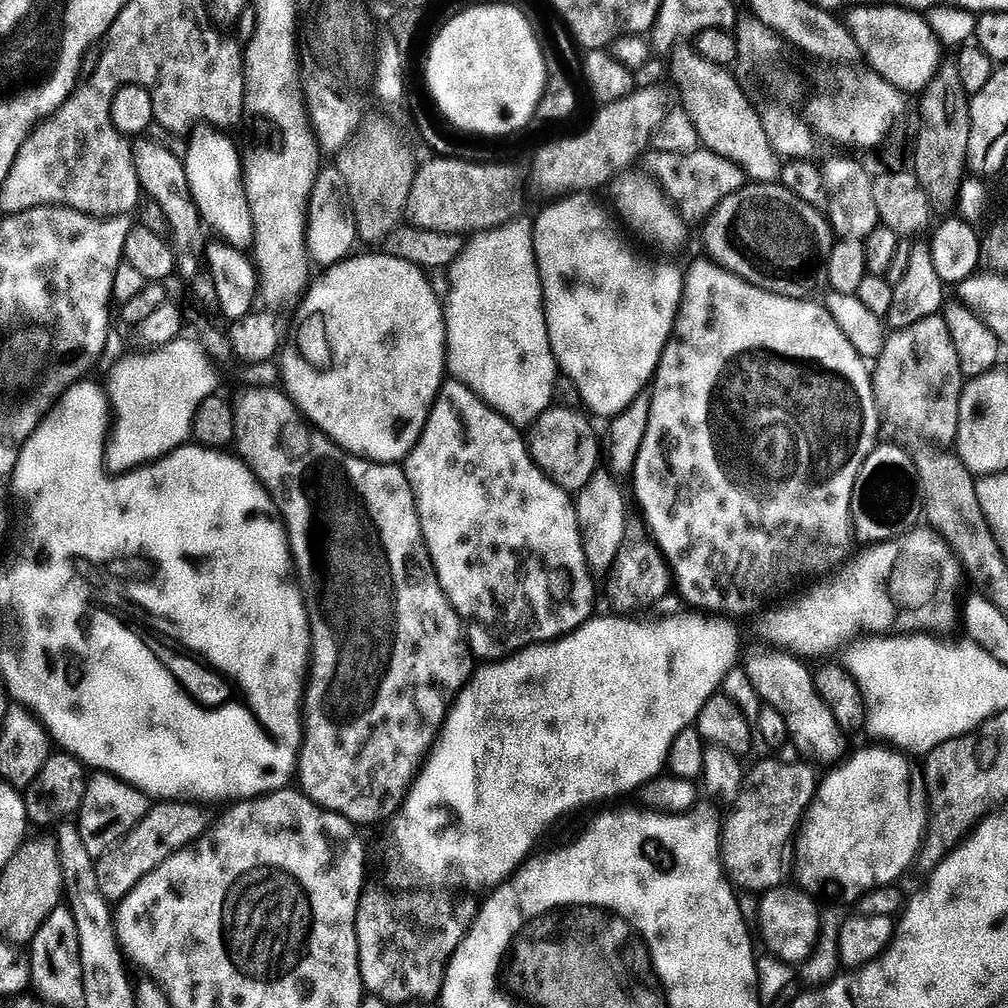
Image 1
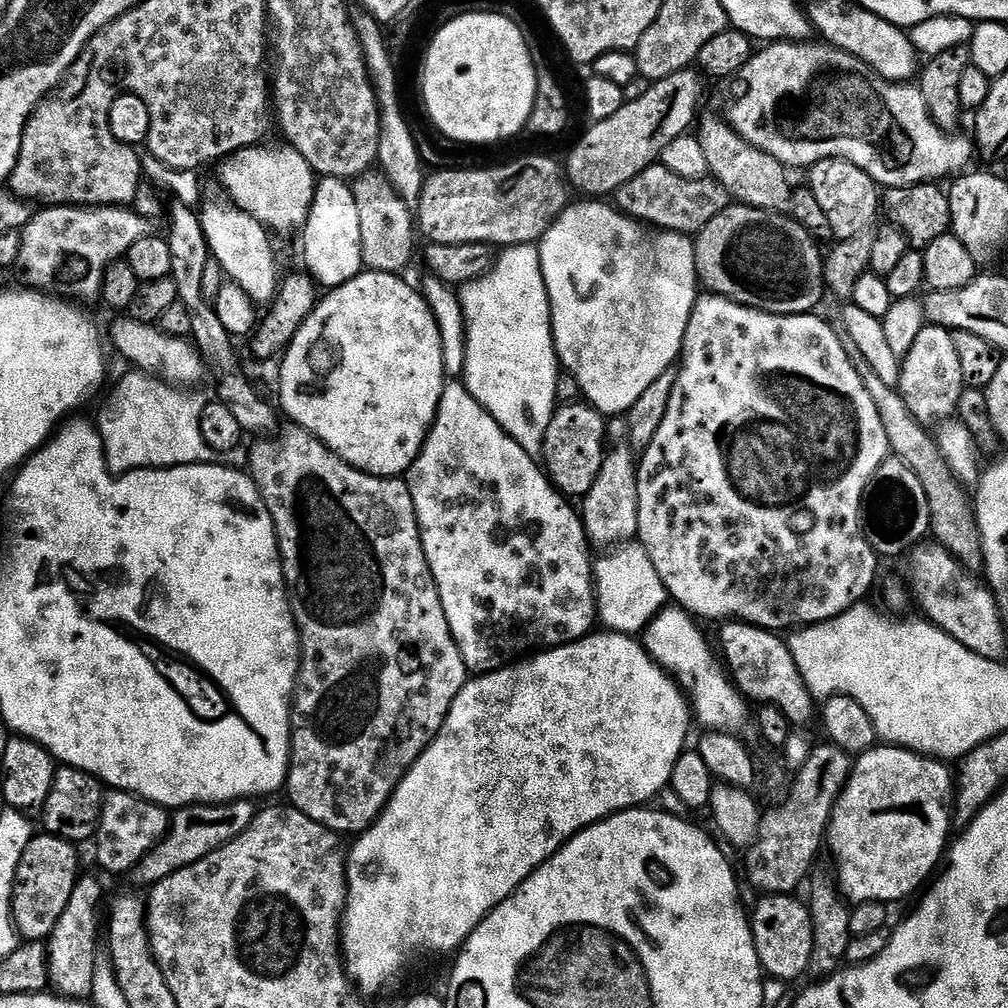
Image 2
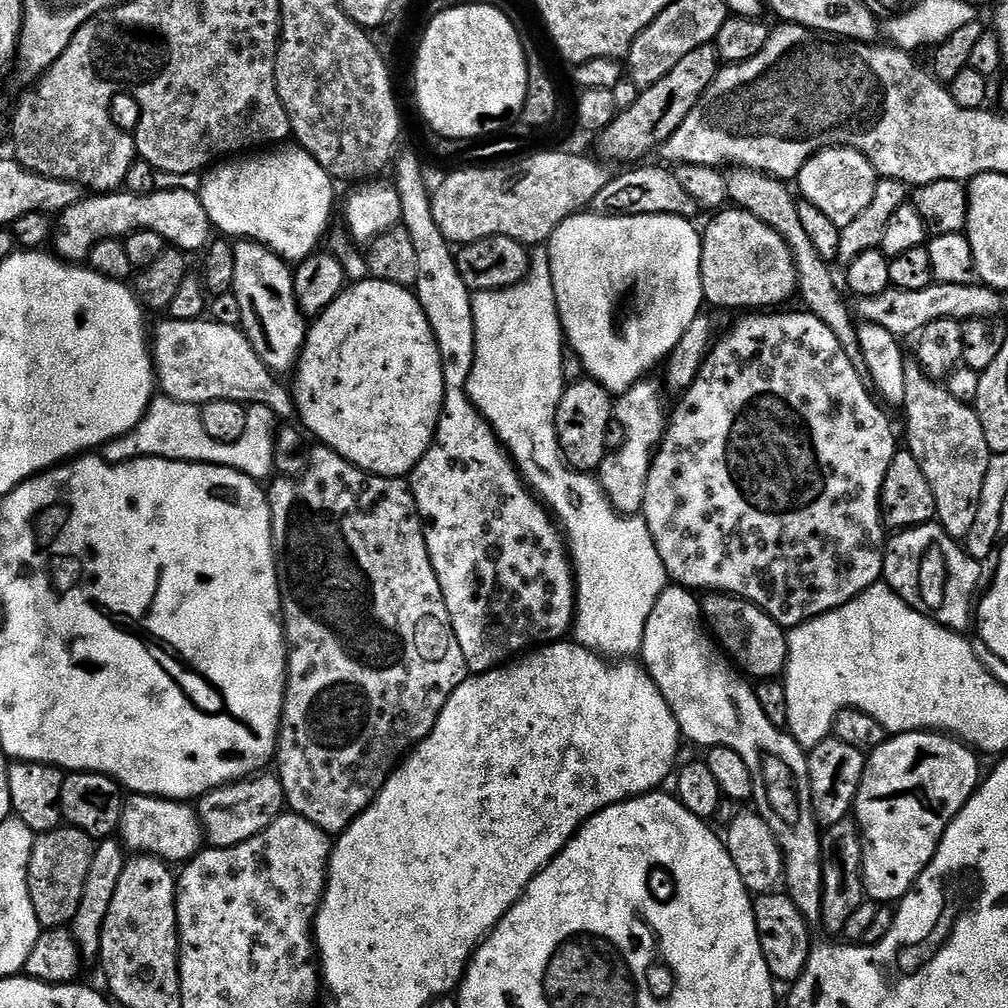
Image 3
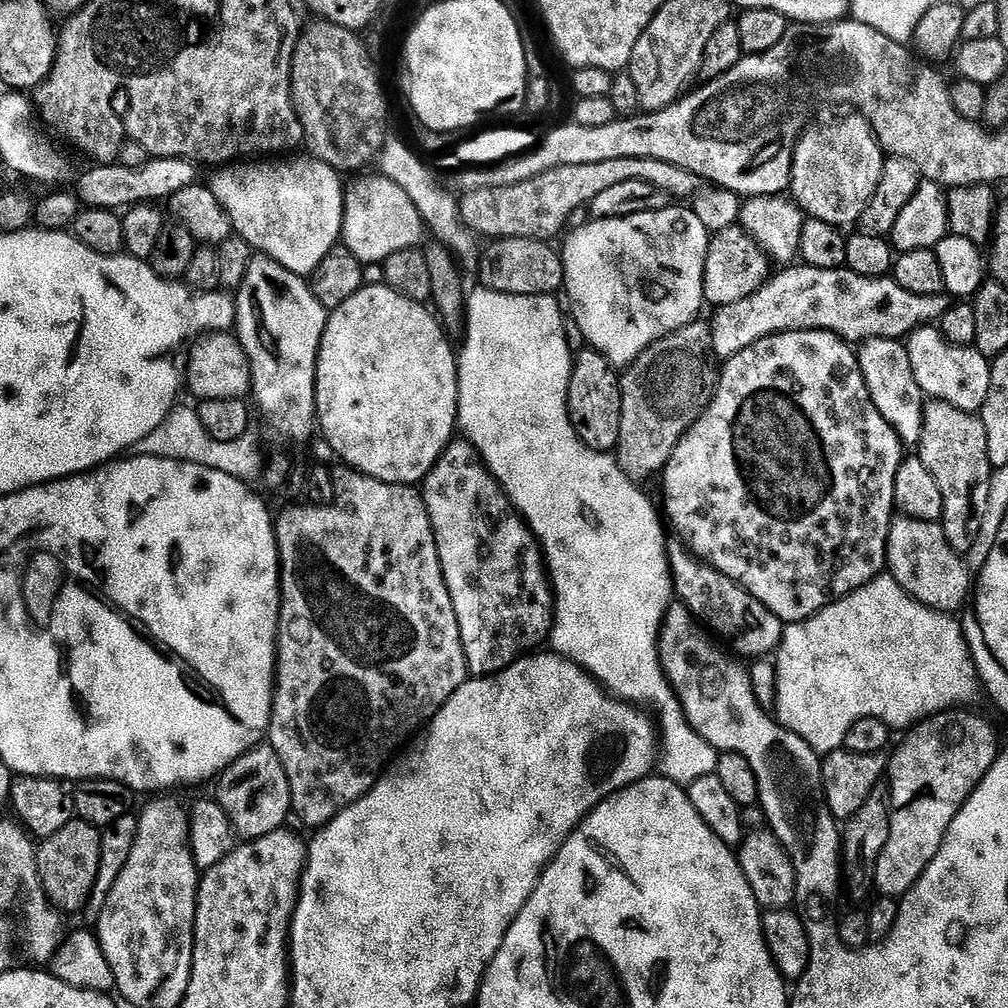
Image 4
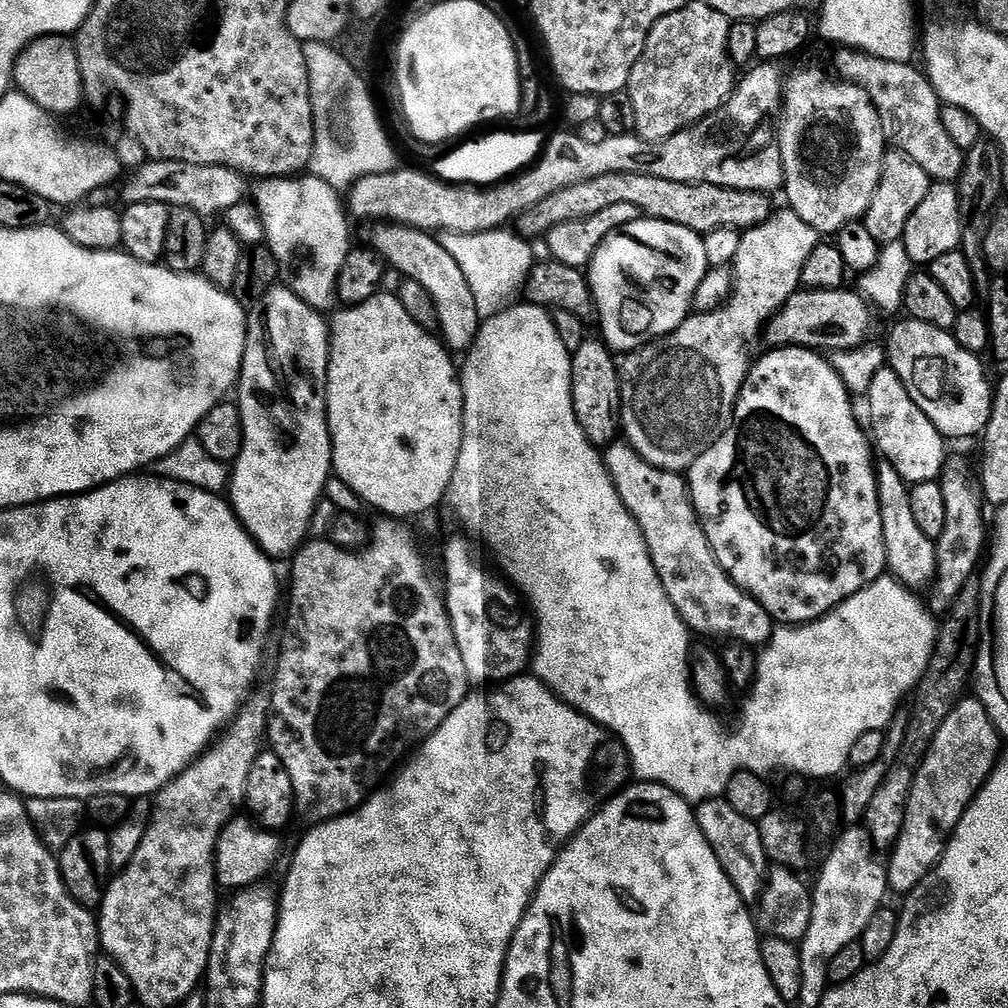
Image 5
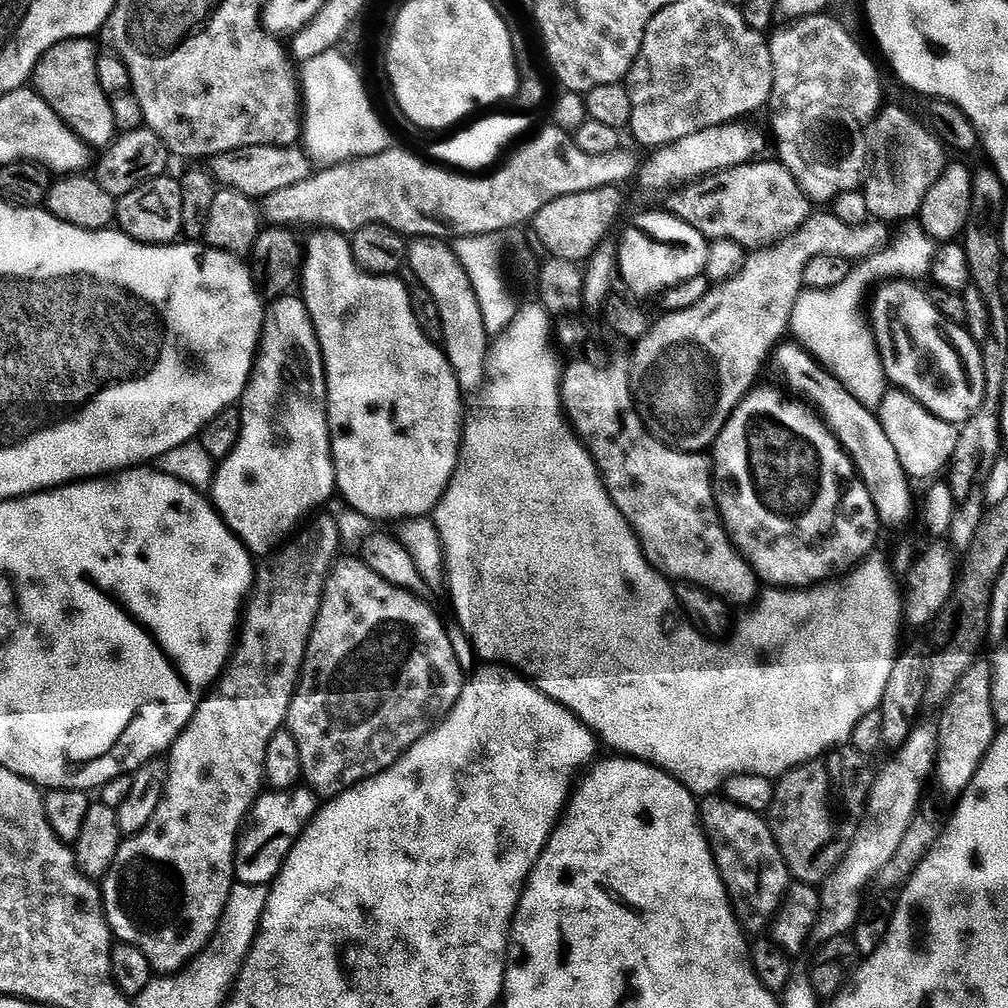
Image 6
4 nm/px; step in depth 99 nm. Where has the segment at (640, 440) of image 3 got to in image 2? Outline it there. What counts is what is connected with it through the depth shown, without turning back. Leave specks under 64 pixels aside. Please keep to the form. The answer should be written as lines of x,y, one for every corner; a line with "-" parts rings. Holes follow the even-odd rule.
609,447
604,454
602,470
598,470
598,478
594,478
594,486
582,498
582,519
584,531
593,545
603,540
611,542
628,542
636,536
638,530
638,467
637,457
631,447

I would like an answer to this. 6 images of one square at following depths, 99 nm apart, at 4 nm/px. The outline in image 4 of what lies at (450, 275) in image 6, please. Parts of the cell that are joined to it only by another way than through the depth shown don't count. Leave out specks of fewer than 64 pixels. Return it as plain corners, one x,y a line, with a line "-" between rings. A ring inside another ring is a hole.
375,174
375,176
364,176
361,175
359,178
361,180
356,180
351,185
350,183
344,189
344,231
342,233
342,244
350,250
350,254
354,254
354,258
358,258
360,263
363,265
383,265
386,258
390,258
390,254
398,254
402,250
410,250
411,248
416,248
419,245
419,240
423,238
424,232
426,234
426,225
424,221
421,220
418,210
415,208
414,202
410,200
408,194
402,187
396,185
390,178
383,176
381,174

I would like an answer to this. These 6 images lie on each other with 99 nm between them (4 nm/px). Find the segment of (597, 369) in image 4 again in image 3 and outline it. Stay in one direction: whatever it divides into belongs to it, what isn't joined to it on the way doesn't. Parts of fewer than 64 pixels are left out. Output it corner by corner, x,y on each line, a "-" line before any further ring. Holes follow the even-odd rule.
583,378
576,385
565,387
564,397
556,412
556,433
560,439
560,448
564,459
573,468
586,473
599,469
609,451
608,427
614,424
614,396
598,381

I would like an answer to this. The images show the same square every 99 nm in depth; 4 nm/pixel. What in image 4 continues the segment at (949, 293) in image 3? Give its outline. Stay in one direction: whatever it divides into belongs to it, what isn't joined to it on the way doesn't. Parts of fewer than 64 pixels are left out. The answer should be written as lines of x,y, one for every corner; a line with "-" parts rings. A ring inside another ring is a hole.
796,264
780,271
778,276
773,275
768,283
759,289
752,300
752,318
748,339
761,340
778,332
797,332
802,329
822,329
833,332
851,344
861,344
865,340
873,340
878,337
888,339
903,339
911,335
921,326
937,323
944,312
950,306
949,299
943,294
918,295
898,286
896,280
887,277
868,277
858,275
848,267
835,268
834,270
820,270
805,264
-
768,319
778,321
767,326

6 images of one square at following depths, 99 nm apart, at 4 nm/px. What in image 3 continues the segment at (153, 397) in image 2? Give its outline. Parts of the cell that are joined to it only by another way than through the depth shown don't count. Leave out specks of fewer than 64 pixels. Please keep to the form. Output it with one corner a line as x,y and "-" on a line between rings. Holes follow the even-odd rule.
158,396
149,403
148,409
144,413
144,418
141,419
131,431
105,445
102,450
102,455
108,464
124,464
128,460
152,456
166,457
168,460
224,465
227,468
238,469
253,480
262,482
265,481
263,480
264,478
267,477
266,479
269,479
273,475
272,470
274,468
274,462
276,462
277,459
275,445
276,425
274,426
274,422
276,423
277,418
277,414
268,406
262,403
250,404
247,407
245,433
243,433
236,442
222,443
211,438
210,434
207,434
206,428
202,424
200,408
197,405
180,403
180,401
174,401
172,398

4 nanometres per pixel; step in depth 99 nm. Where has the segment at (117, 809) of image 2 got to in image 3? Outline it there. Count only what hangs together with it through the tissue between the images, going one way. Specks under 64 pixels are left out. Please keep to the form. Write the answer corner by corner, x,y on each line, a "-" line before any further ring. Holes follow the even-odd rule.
132,794
124,802
118,839
129,853
151,854
168,862
187,862
201,851
206,832
197,809
191,803
183,800
164,800
160,796

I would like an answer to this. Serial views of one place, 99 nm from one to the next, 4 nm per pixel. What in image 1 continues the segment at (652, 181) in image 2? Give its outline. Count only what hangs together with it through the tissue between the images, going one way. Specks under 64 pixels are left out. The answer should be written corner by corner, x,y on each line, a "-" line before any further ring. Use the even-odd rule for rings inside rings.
705,148
683,155
655,151
647,160
652,165
651,171
661,187
679,204
681,213
688,218
690,215
702,215
702,218
711,215
730,196
737,194
748,184
747,176
739,166

